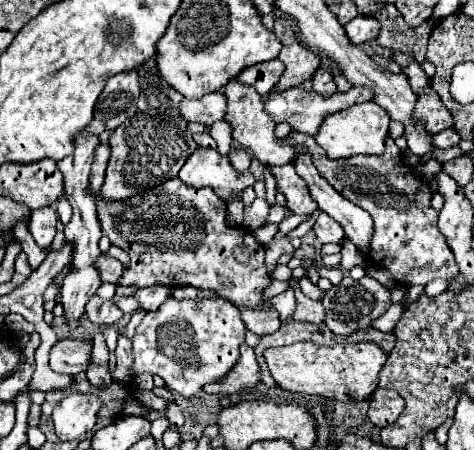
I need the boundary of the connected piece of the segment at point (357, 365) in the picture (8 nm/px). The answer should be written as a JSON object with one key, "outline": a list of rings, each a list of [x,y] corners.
{"outline":[[[311,341],[293,343],[279,349],[263,351],[267,367],[275,383],[291,393],[323,395],[337,401],[363,401],[379,385],[379,371],[383,369],[387,355],[375,343],[337,343],[333,347],[315,345]]]}

